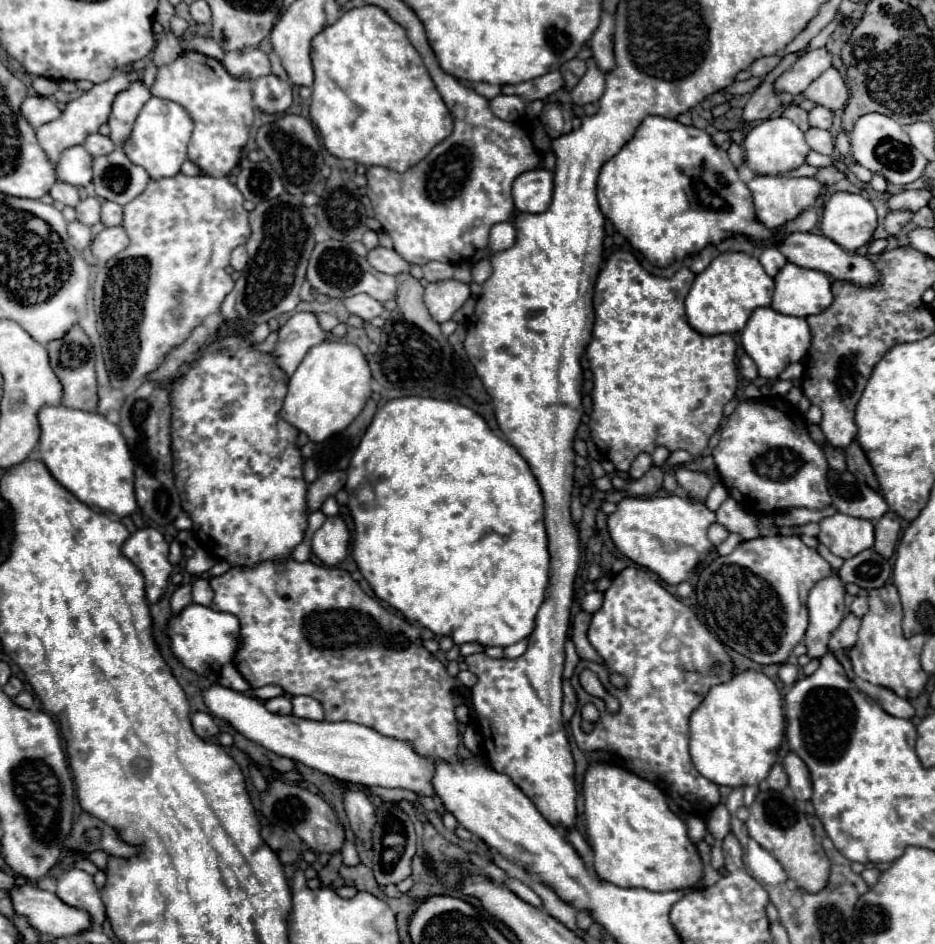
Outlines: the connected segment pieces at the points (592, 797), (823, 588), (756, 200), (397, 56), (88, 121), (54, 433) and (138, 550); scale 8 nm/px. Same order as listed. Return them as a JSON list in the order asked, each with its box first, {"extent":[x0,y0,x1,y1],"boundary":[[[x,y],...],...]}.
[{"extent":[583,764,702,892],"boundary":[[[590,764],[583,778],[584,817],[588,842],[594,850],[596,874],[622,888],[646,888],[652,892],[694,888],[702,872],[702,860],[688,838],[686,824],[668,808],[662,790],[610,764]]]},{"extent":[804,570,846,658],"boundary":[[[836,570],[812,586],[806,600],[810,624],[804,636],[810,658],[820,658],[826,654],[830,632],[842,622],[842,616],[846,616],[844,594],[846,590]]]},{"extent":[746,176,822,228],"boundary":[[[754,176],[746,186],[752,192],[756,220],[762,222],[766,228],[778,228],[788,220],[794,220],[798,212],[814,204],[814,196],[818,196],[818,188],[822,188],[822,184],[814,178],[782,178],[782,176]]]},{"extent":[310,4,450,172],"boundary":[[[368,4],[344,12],[338,22],[326,26],[312,38],[310,58],[314,66],[310,118],[330,154],[364,166],[384,166],[394,172],[406,172],[418,164],[418,160],[426,158],[430,148],[450,136],[450,112],[438,94],[420,54],[410,44],[406,30],[398,22],[390,20],[382,8]]]},{"extent":[36,72,130,164],"boundary":[[[120,72],[120,74],[112,76],[110,80],[96,84],[92,90],[84,92],[84,94],[78,96],[76,100],[70,100],[70,102],[66,104],[66,110],[62,112],[62,116],[60,116],[58,120],[52,120],[52,122],[48,122],[48,124],[44,124],[44,126],[40,126],[40,128],[36,130],[38,142],[42,144],[44,152],[46,152],[48,158],[52,160],[52,164],[58,164],[58,158],[60,158],[62,150],[72,148],[72,146],[78,146],[78,144],[84,144],[86,136],[98,132],[98,128],[100,128],[102,124],[106,124],[106,120],[108,120],[108,116],[110,116],[110,106],[112,106],[114,96],[116,96],[118,92],[126,90],[128,84],[130,84],[128,74]]]},{"extent":[38,406,140,518],"boundary":[[[46,406],[38,420],[42,428],[38,456],[64,488],[84,504],[112,512],[118,518],[140,514],[134,498],[134,462],[116,424],[96,412],[66,406]]]},{"extent":[122,528,172,602],"boundary":[[[156,528],[136,530],[122,546],[122,552],[132,560],[146,580],[148,602],[158,602],[166,592],[172,566],[168,562],[168,544]]]}]

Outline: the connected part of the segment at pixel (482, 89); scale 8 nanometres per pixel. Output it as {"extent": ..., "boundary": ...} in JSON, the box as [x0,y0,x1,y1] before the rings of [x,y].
{"extent":[474,82,502,100],"boundary":[[[478,82],[478,84],[474,86],[474,90],[476,90],[480,96],[486,96],[488,100],[492,100],[494,96],[500,94],[502,86],[498,86],[498,84],[488,84],[488,82]]]}

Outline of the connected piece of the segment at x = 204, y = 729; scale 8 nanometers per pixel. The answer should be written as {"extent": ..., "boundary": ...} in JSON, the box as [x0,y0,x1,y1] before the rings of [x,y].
{"extent":[192,712,220,740],"boundary":[[[206,712],[192,714],[192,726],[194,726],[194,732],[200,738],[204,738],[204,740],[208,740],[208,738],[212,738],[212,736],[216,736],[220,732],[218,726],[216,726],[216,722],[212,720],[212,716],[206,714]]]}

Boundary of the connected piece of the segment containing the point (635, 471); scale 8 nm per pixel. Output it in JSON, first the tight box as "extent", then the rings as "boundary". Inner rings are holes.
{"extent":[630,452,652,480],"boundary":[[[642,452],[642,454],[638,454],[638,456],[636,456],[636,460],[632,462],[630,476],[632,476],[634,480],[638,480],[638,478],[642,478],[650,468],[652,468],[652,458],[650,458],[650,454]]]}

